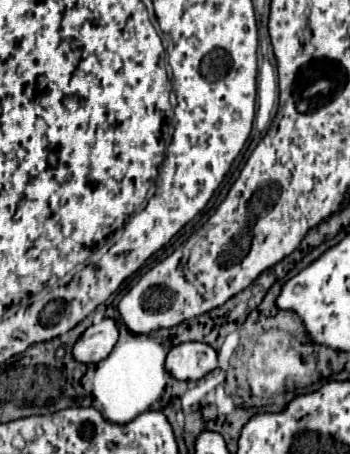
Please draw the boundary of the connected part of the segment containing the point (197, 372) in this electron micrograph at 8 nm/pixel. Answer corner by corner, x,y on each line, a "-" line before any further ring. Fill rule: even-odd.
182,342
168,352
166,368
178,380
198,380
218,368
218,354
204,342

